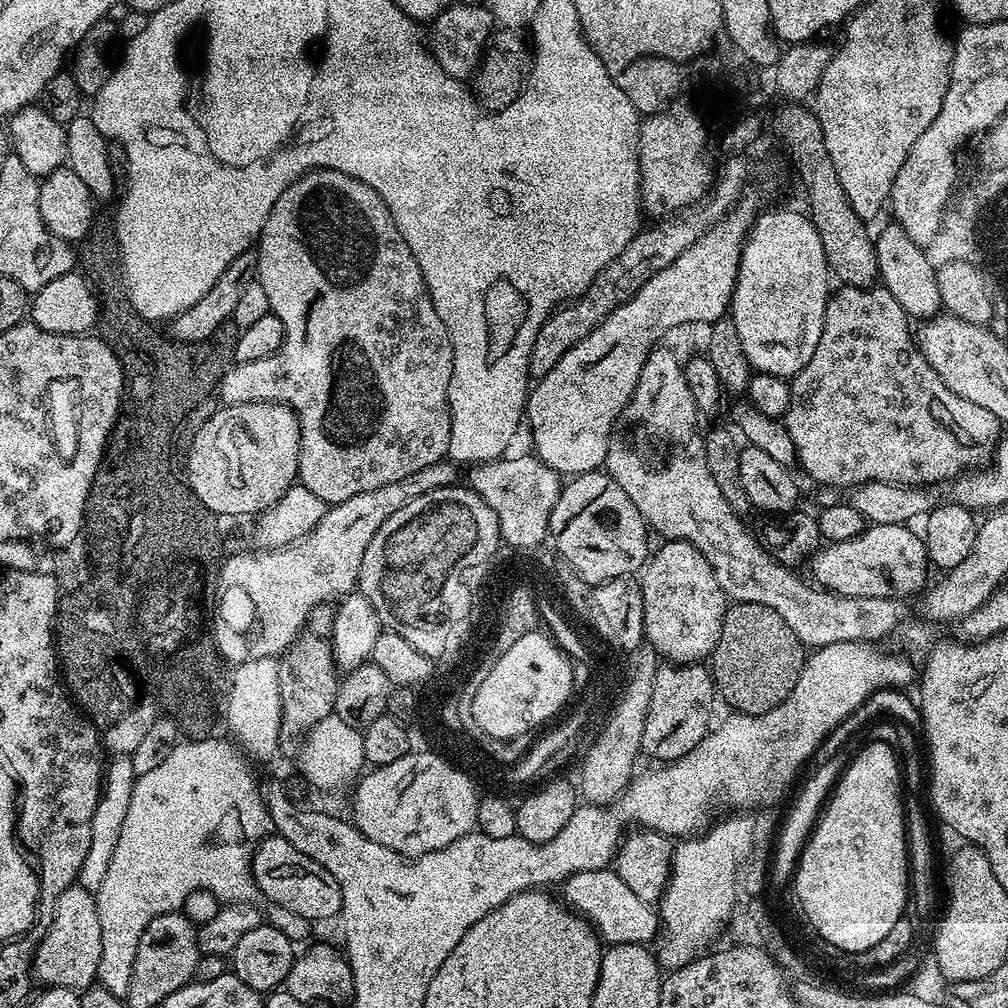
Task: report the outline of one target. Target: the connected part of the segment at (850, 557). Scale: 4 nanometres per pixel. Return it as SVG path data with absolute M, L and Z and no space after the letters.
M874 524L865 527L858 538L850 538L850 542L825 543L811 557L811 579L837 596L900 600L919 593L929 583L930 561L923 539L910 529L903 524Z

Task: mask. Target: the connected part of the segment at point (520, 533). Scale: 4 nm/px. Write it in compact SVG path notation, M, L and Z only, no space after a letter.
M527 454L528 456L516 456L513 460L509 458L501 458L499 460L489 460L480 462L471 469L472 472L468 476L467 483L472 491L476 492L486 502L486 506L490 506L490 510L494 510L494 514L498 518L498 526L500 527L500 538L503 543L511 542L511 544L530 544L539 540L540 535L549 537L548 523L550 522L550 514L554 510L554 502L558 502L560 490L562 487L561 473L555 472L550 466L546 466L536 457L535 454Z

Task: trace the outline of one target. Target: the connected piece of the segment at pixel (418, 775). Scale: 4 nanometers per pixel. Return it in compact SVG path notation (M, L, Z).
M424 750L409 751L407 756L398 758L398 762L382 764L368 771L355 781L350 820L363 836L378 842L378 846L386 846L405 858L415 858L434 850L442 850L442 846L450 846L450 842L476 828L473 805L478 798L470 793L468 782L460 776L460 772L453 772L447 764L432 759Z

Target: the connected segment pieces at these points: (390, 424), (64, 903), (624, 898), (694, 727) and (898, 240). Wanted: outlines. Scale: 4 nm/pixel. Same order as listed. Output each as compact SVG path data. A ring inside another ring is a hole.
M314 168L310 172L305 172L290 186L286 186L286 190L282 190L282 194L279 196L278 202L274 202L274 210L270 210L270 218L266 218L266 222L260 231L258 247L255 249L255 253L256 280L260 282L262 289L266 290L271 315L276 316L284 323L284 341L280 351L270 354L266 358L258 358L258 362L236 364L229 368L227 375L222 377L222 381L225 382L225 396L228 396L229 400L252 400L254 403L275 404L279 402L288 405L296 413L300 423L300 471L298 480L303 488L310 490L310 494L318 494L318 498L322 498L325 505L341 504L346 502L346 498L354 498L354 494L366 494L366 490L378 490L378 486L390 486L390 482L402 482L402 478L410 478L410 474L418 474L418 470L422 470L431 464L437 464L439 460L445 459L448 455L450 430L452 429L452 415L448 405L448 387L450 386L450 374L452 373L452 343L450 342L450 334L446 330L442 318L438 318L438 314L434 310L434 302L430 298L428 287L422 278L422 270L418 270L418 262L414 258L414 254L410 254L410 246L406 246L406 238L402 238L402 234L398 230L398 226L394 222L386 202L382 202L380 195L370 186L366 186L366 182L362 182L350 174L342 174L338 170Z
M84 888L66 889L54 907L50 923L31 957L30 968L42 985L83 990L93 987L98 970L98 958L102 954L102 926L98 926L96 897ZM36 971L36 972L35 972Z
M611 867L574 874L563 881L563 888L563 903L592 925L605 945L644 944L655 941L661 931L657 909L642 902L642 898L638 898L638 894L634 894L634 890L630 890Z
M664 662L656 669L654 694L650 694L650 711L642 730L641 753L656 762L681 760L702 738L708 735L712 720L714 685L712 673L703 663L673 664Z
M889 222L884 229L874 236L876 245L876 271L883 287L898 298L898 306L902 306L904 315L923 322L941 311L940 295L938 294L938 278L936 268L928 260L927 254L915 244L906 230L895 222Z

